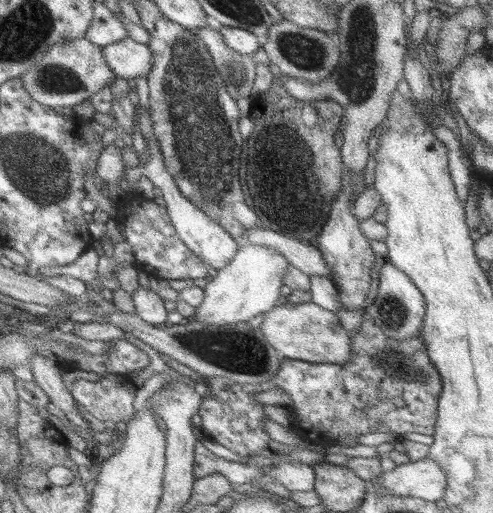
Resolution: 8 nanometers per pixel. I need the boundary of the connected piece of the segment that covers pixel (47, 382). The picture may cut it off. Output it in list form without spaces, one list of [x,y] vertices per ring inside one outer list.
[[[32,356],[28,368],[33,375],[33,382],[47,395],[47,399],[55,408],[63,413],[64,411],[78,412],[78,406],[61,381],[59,368],[55,362],[43,356]]]

